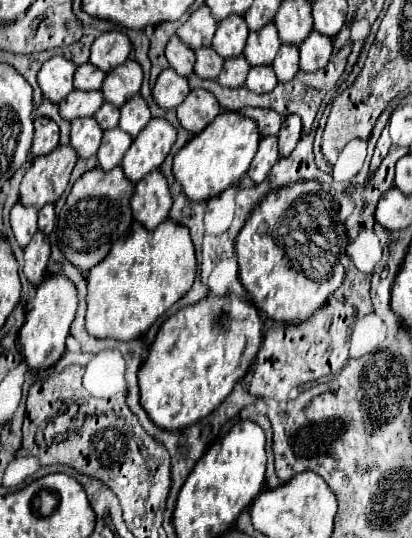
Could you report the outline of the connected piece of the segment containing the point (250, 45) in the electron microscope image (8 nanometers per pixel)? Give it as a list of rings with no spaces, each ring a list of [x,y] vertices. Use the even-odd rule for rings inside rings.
[[[266,24],[258,32],[250,32],[244,48],[244,56],[250,62],[250,66],[260,66],[260,64],[272,64],[280,50],[282,42],[278,38],[278,32],[274,24]]]

